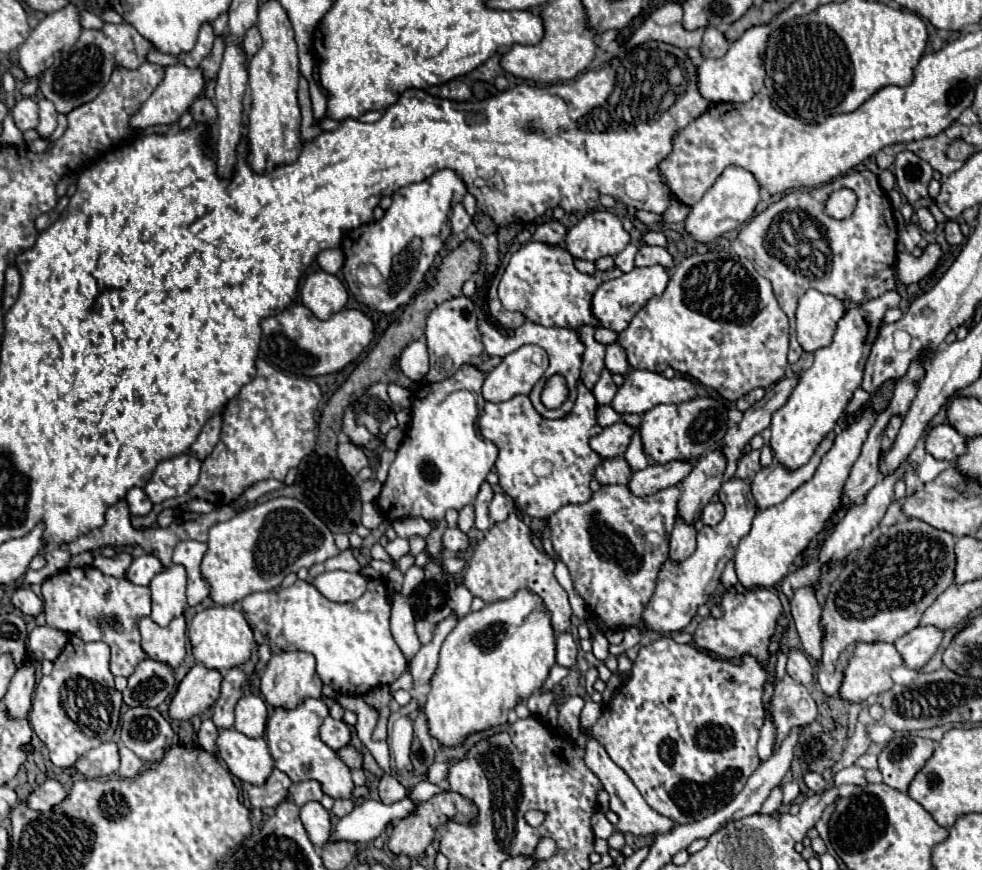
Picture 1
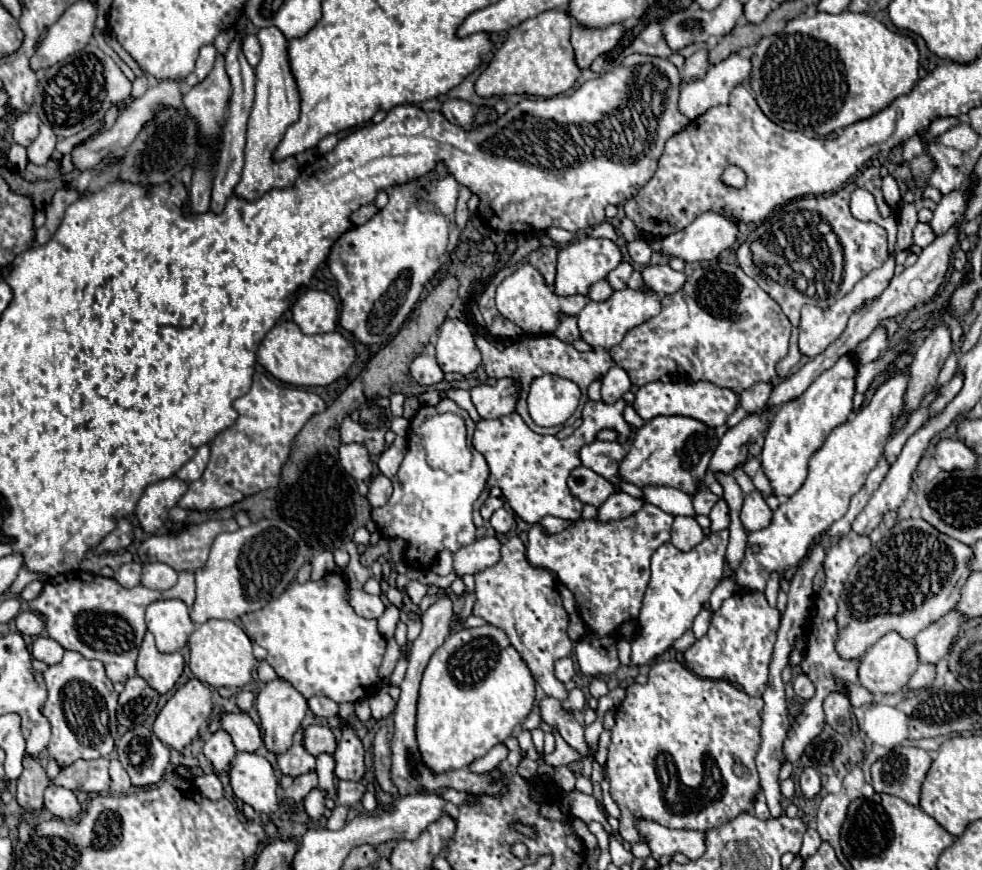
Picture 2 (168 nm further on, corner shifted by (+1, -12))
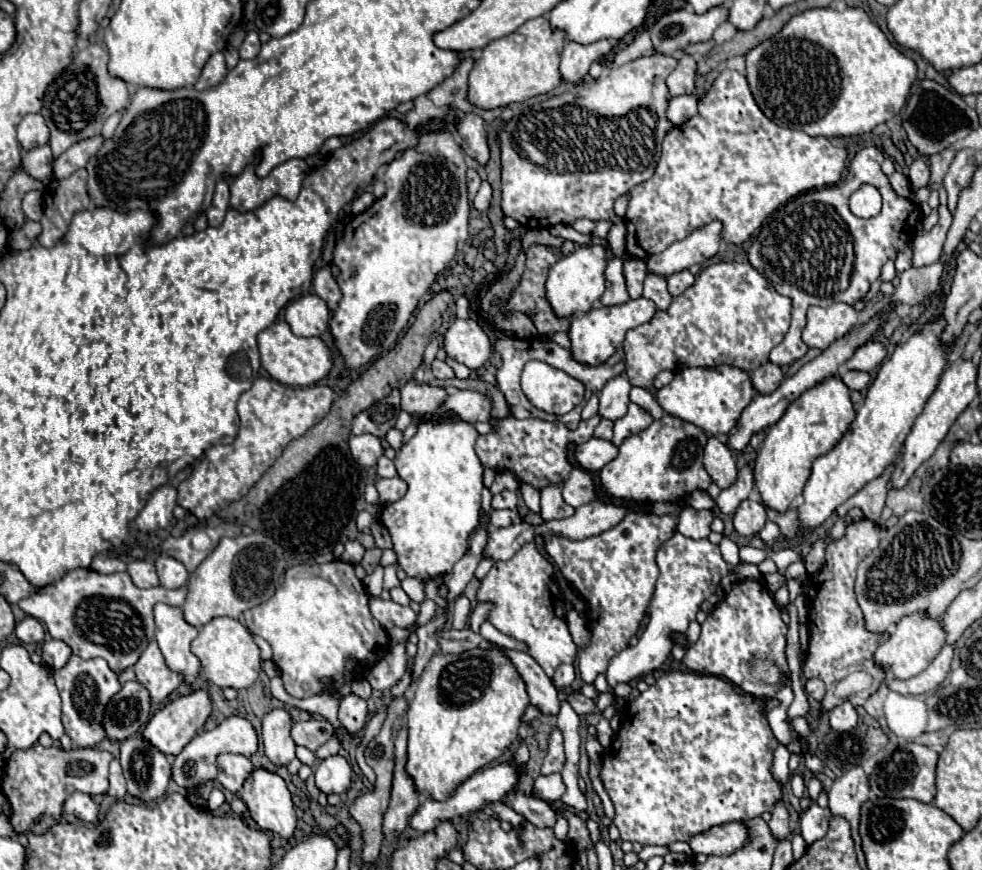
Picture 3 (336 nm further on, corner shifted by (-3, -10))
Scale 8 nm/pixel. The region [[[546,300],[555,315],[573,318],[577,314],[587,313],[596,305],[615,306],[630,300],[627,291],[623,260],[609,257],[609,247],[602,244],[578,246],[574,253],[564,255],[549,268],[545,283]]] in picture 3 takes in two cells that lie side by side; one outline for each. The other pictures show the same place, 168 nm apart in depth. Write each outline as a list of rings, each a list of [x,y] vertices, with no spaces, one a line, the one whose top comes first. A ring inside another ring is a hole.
[[[607,245],[578,246],[574,253],[560,257],[557,263],[549,268],[545,283],[545,297],[555,315],[573,318],[599,305],[601,296],[605,292],[604,271],[608,258],[609,247]]]
[[[617,256],[608,258],[604,277],[605,292],[603,292],[603,295],[601,296],[599,305],[615,306],[627,303],[630,298],[627,291],[622,258]]]

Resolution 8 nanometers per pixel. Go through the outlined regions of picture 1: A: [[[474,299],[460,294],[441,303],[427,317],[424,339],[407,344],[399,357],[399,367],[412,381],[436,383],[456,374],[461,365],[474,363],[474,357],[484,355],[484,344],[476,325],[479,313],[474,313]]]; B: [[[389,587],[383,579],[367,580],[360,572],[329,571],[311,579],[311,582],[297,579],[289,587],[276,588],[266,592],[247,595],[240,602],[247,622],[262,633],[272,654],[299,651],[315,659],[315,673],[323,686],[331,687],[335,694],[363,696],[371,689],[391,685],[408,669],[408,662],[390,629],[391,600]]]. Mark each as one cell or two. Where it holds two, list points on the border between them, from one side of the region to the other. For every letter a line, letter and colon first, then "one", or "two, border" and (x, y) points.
A: two, border (424, 339), (428, 353), (428, 369), (424, 381)
B: two, border (367, 580), (364, 592), (356, 600), (350, 602), (332, 600), (310, 582)

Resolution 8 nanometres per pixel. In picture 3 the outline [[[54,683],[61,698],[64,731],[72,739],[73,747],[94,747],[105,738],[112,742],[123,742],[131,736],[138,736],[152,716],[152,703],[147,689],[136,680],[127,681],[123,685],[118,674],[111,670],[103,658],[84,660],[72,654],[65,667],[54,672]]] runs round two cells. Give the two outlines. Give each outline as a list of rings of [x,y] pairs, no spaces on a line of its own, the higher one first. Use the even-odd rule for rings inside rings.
[[[72,654],[65,667],[54,672],[54,683],[61,698],[62,722],[65,734],[72,739],[73,747],[94,747],[106,738],[102,722],[104,709],[123,684],[103,658],[84,660]]]
[[[136,680],[127,681],[104,709],[106,739],[123,742],[138,736],[152,716],[151,707],[147,689]]]

